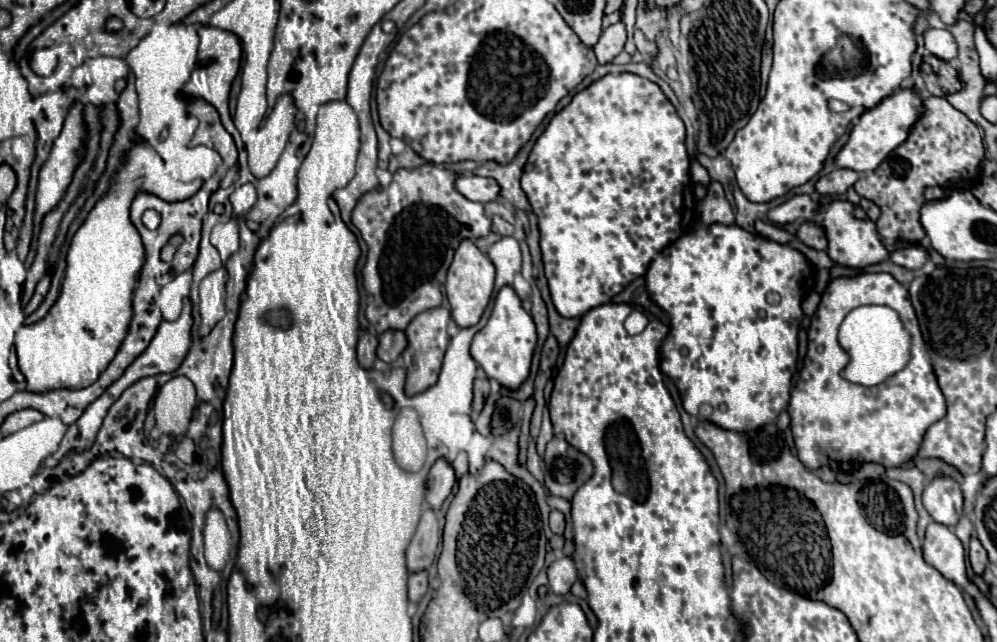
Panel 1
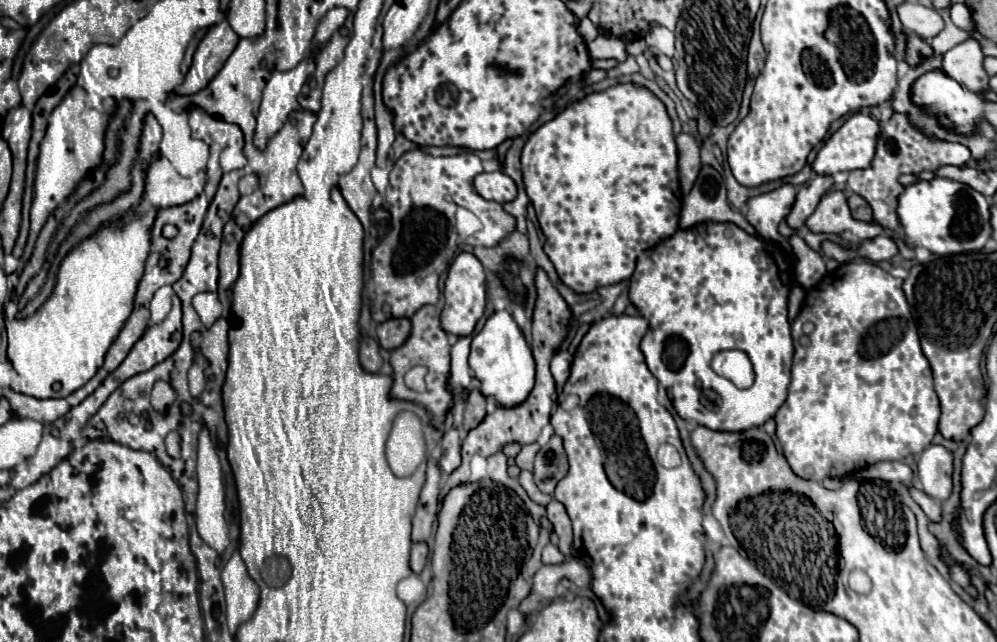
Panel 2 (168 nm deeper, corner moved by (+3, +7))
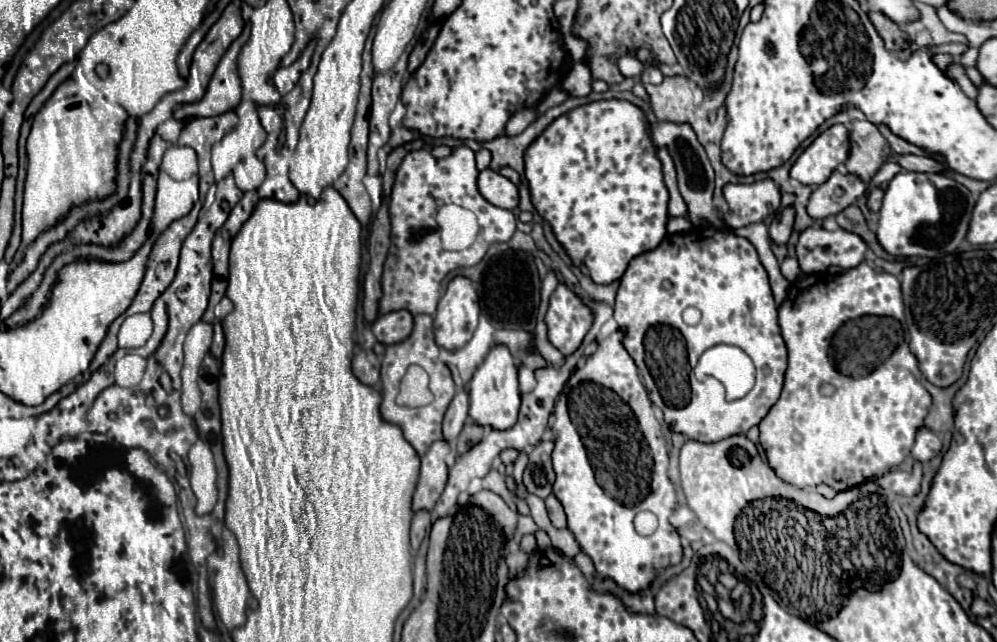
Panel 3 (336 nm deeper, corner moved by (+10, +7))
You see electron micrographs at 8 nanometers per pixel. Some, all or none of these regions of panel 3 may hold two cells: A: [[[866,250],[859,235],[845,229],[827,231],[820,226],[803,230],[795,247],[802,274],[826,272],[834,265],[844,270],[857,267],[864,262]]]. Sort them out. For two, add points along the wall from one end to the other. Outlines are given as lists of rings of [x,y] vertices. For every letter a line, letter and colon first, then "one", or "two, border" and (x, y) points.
A: one

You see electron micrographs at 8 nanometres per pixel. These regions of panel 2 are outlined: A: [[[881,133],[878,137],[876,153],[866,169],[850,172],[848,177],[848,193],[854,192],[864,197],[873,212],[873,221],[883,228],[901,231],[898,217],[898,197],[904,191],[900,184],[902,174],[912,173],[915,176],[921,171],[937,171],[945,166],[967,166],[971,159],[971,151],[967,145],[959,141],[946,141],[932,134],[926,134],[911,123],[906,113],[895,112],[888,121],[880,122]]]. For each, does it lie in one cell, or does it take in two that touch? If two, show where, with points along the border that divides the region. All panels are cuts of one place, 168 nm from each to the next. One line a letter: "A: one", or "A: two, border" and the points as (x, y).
A: one

